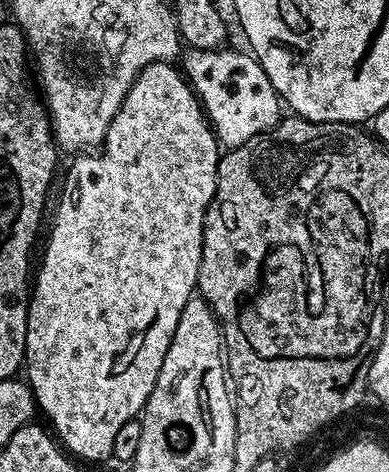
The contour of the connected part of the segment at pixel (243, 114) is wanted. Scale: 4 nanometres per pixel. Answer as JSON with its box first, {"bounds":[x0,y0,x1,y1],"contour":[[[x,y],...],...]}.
{"bounds":[184,48,280,149],"contour":[[[230,48],[190,49],[184,76],[194,90],[219,146],[235,149],[278,124],[280,98],[257,57]]]}

